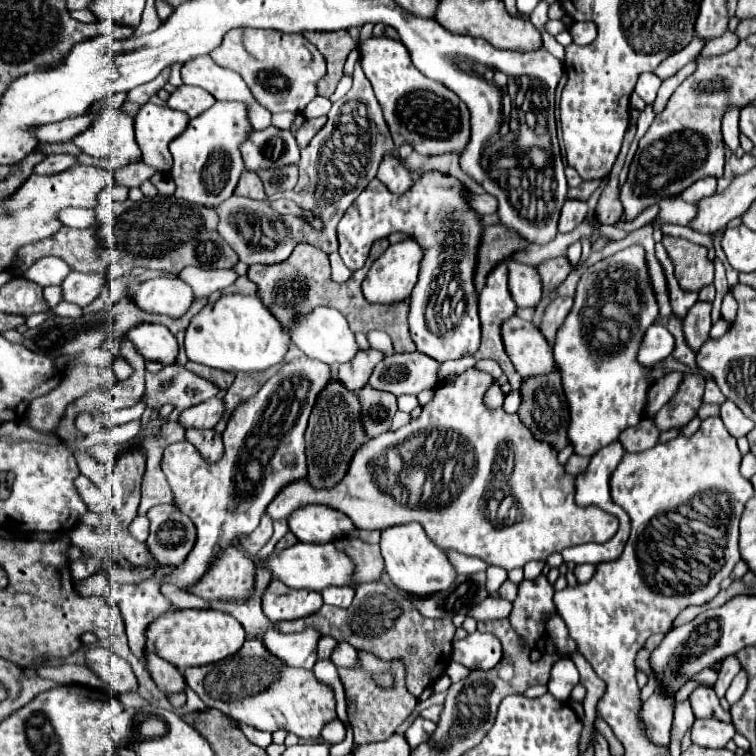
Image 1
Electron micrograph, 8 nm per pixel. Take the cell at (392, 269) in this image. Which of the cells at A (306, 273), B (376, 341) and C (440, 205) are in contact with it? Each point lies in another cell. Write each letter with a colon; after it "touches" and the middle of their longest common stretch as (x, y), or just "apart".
A: touches (364, 279)
B: apart
C: touches (420, 263)

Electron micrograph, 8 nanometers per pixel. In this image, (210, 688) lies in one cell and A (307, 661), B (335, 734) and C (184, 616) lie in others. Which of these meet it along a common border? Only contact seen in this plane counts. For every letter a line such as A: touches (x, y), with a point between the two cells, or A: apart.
A: touches (281, 658)
B: touches (326, 725)
C: touches (220, 659)

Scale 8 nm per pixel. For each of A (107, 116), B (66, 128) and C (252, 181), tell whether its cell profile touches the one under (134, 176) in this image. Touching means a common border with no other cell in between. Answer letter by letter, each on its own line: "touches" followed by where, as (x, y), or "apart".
A: touches (128, 163)
B: apart
C: apart

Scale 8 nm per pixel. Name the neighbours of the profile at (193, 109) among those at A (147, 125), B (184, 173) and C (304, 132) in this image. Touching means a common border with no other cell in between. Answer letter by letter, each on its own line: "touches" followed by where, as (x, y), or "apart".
A: touches (178, 110)
B: touches (204, 111)
C: apart

